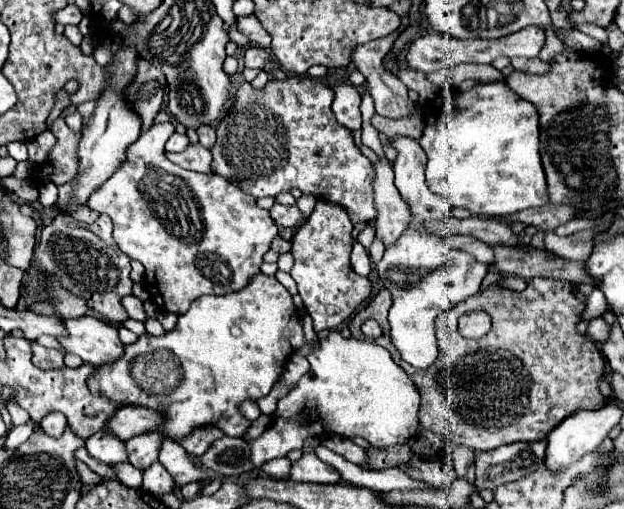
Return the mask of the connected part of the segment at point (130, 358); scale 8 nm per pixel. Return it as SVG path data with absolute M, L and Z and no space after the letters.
M260 274L238 292L194 300L190 310L178 316L174 330L162 336L138 336L134 344L124 346L126 352L118 360L96 366L86 386L122 406L150 408L164 418L156 432L124 442L128 462L144 472L158 462L166 438L180 442L200 426L218 426L226 436L242 436L250 422L238 412L238 406L246 398L266 396L288 356L304 342L292 294L276 278Z

